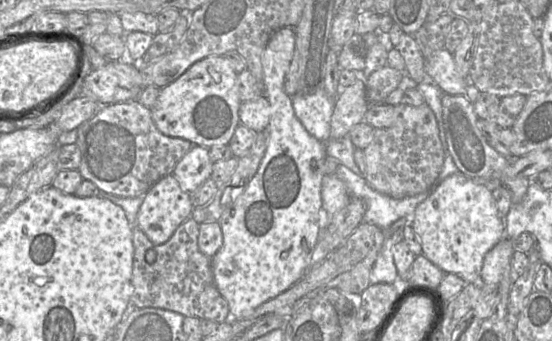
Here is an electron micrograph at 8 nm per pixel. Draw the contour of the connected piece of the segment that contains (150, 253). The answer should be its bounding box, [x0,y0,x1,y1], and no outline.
[132,217,230,323]

